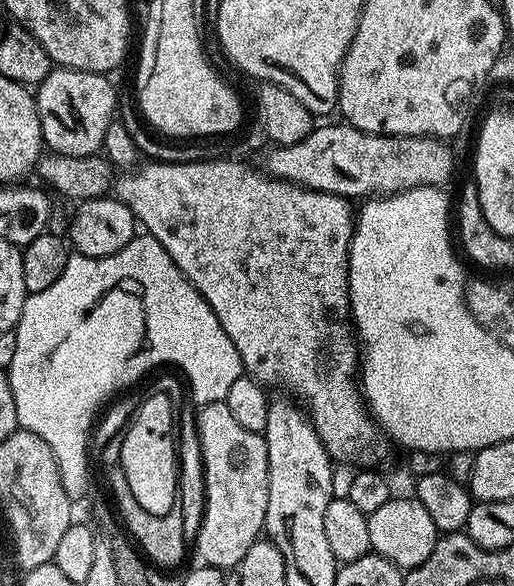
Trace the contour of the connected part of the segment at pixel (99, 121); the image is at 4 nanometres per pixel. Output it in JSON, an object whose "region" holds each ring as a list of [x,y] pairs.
{"region":[[[54,67],[46,75],[42,84],[35,86],[34,96],[38,107],[38,115],[40,116],[44,143],[53,154],[61,153],[62,155],[90,157],[101,152],[106,127],[110,127],[115,114],[112,112],[116,109],[116,89],[108,80],[109,78],[103,73]]]}

